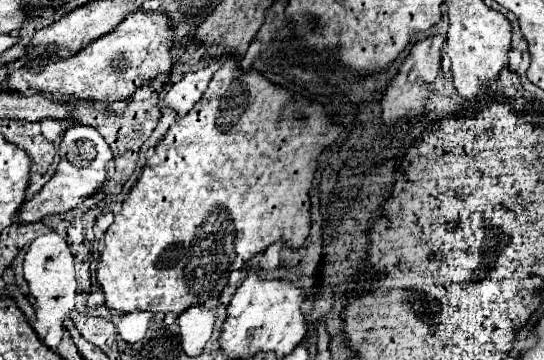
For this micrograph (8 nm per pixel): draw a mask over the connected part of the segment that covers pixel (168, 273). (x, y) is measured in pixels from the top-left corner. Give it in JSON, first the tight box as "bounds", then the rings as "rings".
{"bounds":[98,57,340,315],"rings":[[[228,57],[214,73],[202,99],[156,145],[154,157],[146,161],[136,187],[104,235],[98,281],[108,309],[180,315],[192,305],[218,297],[228,283],[228,273],[242,269],[272,243],[284,241],[292,249],[302,247],[312,225],[308,191],[316,157],[338,133],[340,125],[330,123],[322,105],[294,99],[288,91],[266,83],[258,71],[242,73],[238,61]]]}

